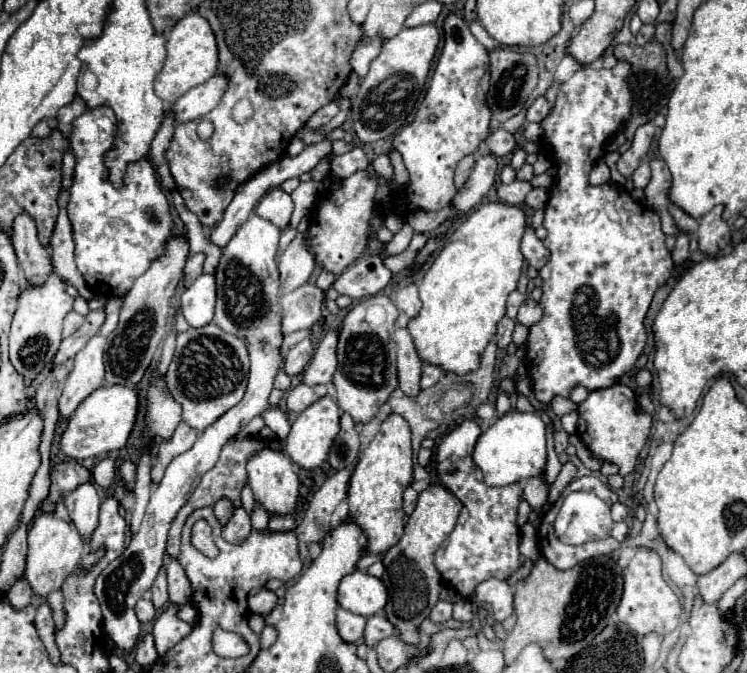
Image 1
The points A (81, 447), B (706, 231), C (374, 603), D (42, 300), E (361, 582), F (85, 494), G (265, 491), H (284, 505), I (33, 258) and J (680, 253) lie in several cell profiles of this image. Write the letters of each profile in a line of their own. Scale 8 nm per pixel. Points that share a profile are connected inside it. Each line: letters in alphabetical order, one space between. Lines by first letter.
A
B
C E
D
F
G H
I
J

